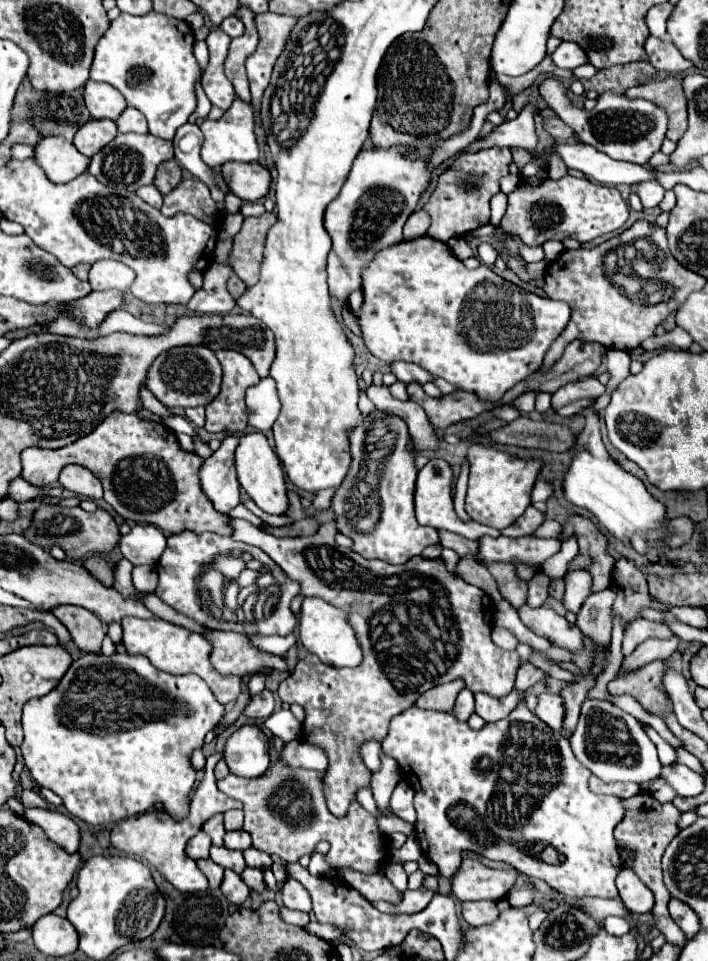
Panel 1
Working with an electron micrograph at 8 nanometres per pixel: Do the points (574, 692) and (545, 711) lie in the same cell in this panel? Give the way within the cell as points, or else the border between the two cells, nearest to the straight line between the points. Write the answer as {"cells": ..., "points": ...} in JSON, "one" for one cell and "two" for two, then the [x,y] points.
{"cells":"two","points":[[560,694],[561,697],[563,697],[563,701],[565,704],[565,716],[562,728]]}

